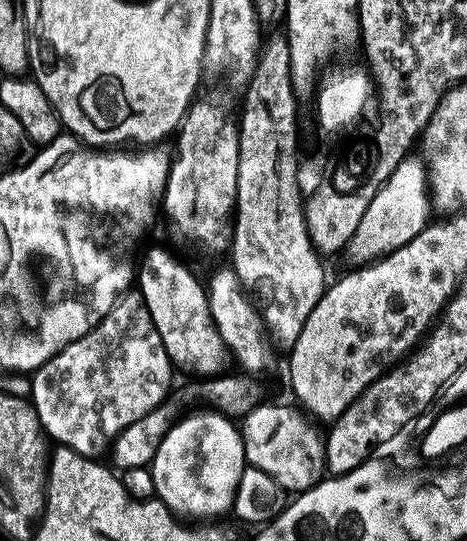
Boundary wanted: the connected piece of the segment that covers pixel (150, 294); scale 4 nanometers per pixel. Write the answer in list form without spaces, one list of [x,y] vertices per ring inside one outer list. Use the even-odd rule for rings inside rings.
[[[161,245],[147,250],[145,258],[142,261],[140,258],[139,268],[135,273],[135,285],[141,298],[147,303],[147,311],[151,311],[151,320],[155,322],[155,331],[159,331],[159,339],[163,339],[167,355],[178,370],[186,369],[189,373],[198,373],[198,378],[201,379],[212,379],[228,370],[225,368],[231,365],[231,354],[215,327],[206,286],[197,282],[196,275],[175,254],[168,253]]]

